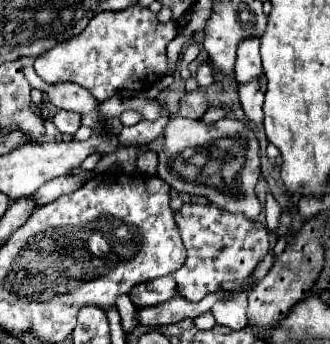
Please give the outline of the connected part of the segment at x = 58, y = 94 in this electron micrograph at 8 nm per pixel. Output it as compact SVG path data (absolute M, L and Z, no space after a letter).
M25 67L25 77L31 83L33 89L39 89L41 93L47 95L47 99L57 107L57 109L75 109L79 113L89 113L91 109L99 109L99 105L95 105L91 101L91 95L87 93L87 89L75 85L75 83L45 83L33 67Z

